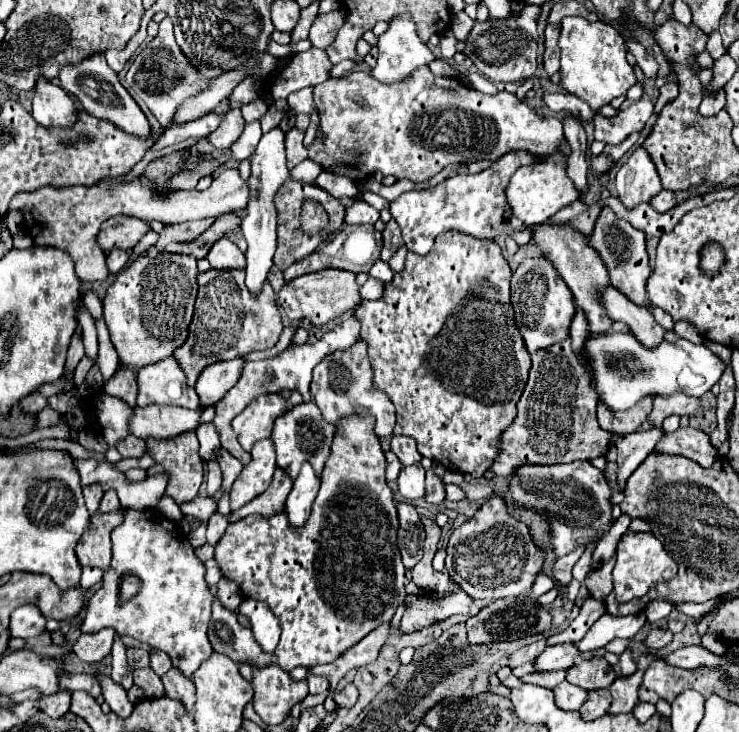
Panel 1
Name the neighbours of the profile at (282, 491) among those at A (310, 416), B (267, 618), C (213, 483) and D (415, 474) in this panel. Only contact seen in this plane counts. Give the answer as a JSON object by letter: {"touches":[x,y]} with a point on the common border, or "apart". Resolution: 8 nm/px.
{"A":{"touches":[286,471]},"B":"apart","C":"apart","D":"apart"}

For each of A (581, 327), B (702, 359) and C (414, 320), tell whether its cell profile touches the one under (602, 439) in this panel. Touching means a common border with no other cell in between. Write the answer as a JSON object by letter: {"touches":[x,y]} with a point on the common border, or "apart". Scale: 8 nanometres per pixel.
{"A":{"touches":[573,350]},"B":{"touches":[590,380]},"C":{"touches":[516,411]}}

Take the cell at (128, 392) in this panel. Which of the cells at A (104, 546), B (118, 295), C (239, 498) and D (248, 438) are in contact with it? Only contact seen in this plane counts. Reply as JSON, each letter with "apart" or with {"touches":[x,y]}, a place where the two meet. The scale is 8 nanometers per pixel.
{"A":"apart","B":{"touches":[128,367]},"C":"apart","D":"apart"}

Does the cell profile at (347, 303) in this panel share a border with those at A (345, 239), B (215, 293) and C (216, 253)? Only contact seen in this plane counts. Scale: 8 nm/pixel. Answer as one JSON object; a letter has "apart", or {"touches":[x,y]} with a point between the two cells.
{"A":{"touches":[321,270]},"B":{"touches":[277,302]},"C":"apart"}

